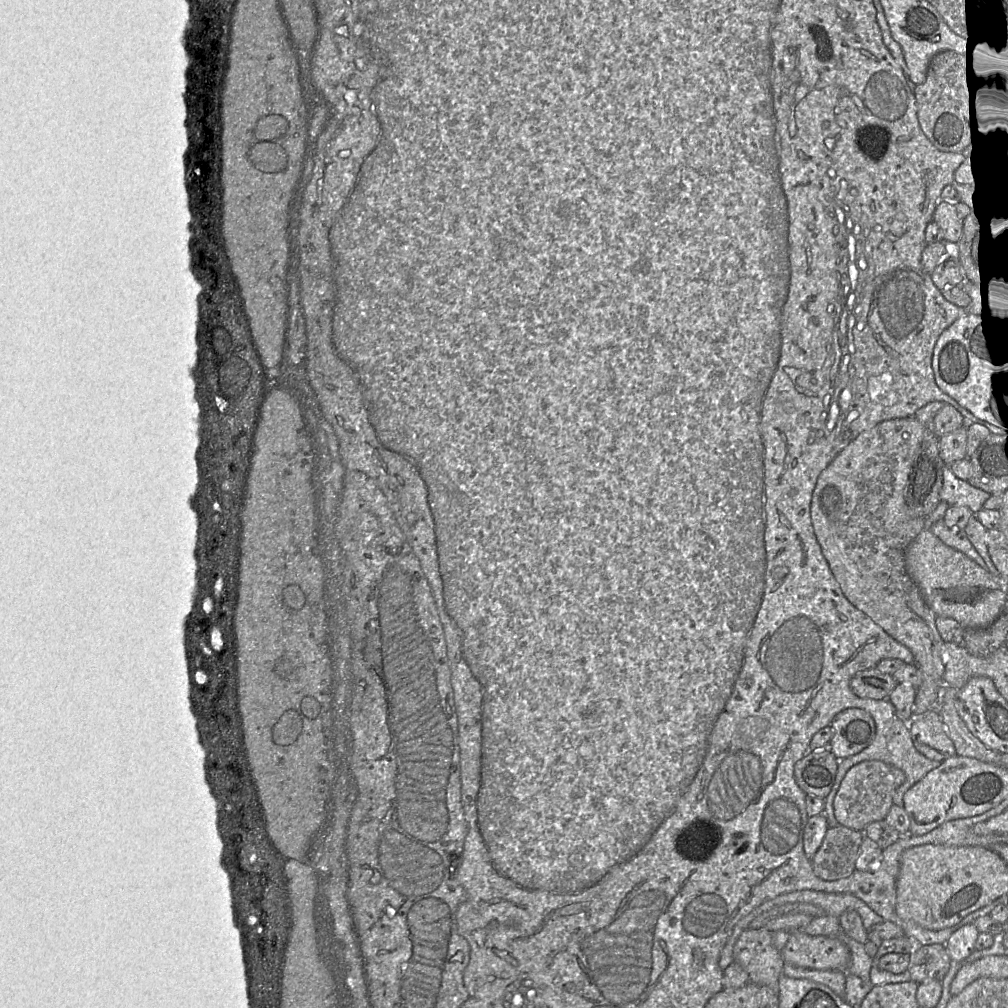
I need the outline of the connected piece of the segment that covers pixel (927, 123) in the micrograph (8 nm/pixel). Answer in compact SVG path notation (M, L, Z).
M943 51L932 59L926 80L916 85L914 94L920 127L937 149L948 153L971 153L971 143L978 129L979 105L984 93L984 81L972 57Z

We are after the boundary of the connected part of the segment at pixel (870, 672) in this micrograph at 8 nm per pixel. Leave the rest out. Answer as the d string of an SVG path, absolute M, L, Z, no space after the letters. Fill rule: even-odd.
M875 667L857 673L851 680L851 690L860 698L879 700L889 698L897 684L892 675L884 674Z

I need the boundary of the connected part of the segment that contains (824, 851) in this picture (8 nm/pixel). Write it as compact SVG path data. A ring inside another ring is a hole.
M840 824L829 827L811 859L815 874L826 881L850 876L856 870L855 863L863 838L863 832Z

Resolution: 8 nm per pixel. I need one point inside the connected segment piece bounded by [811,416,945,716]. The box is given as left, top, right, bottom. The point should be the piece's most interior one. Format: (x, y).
(862, 522)

